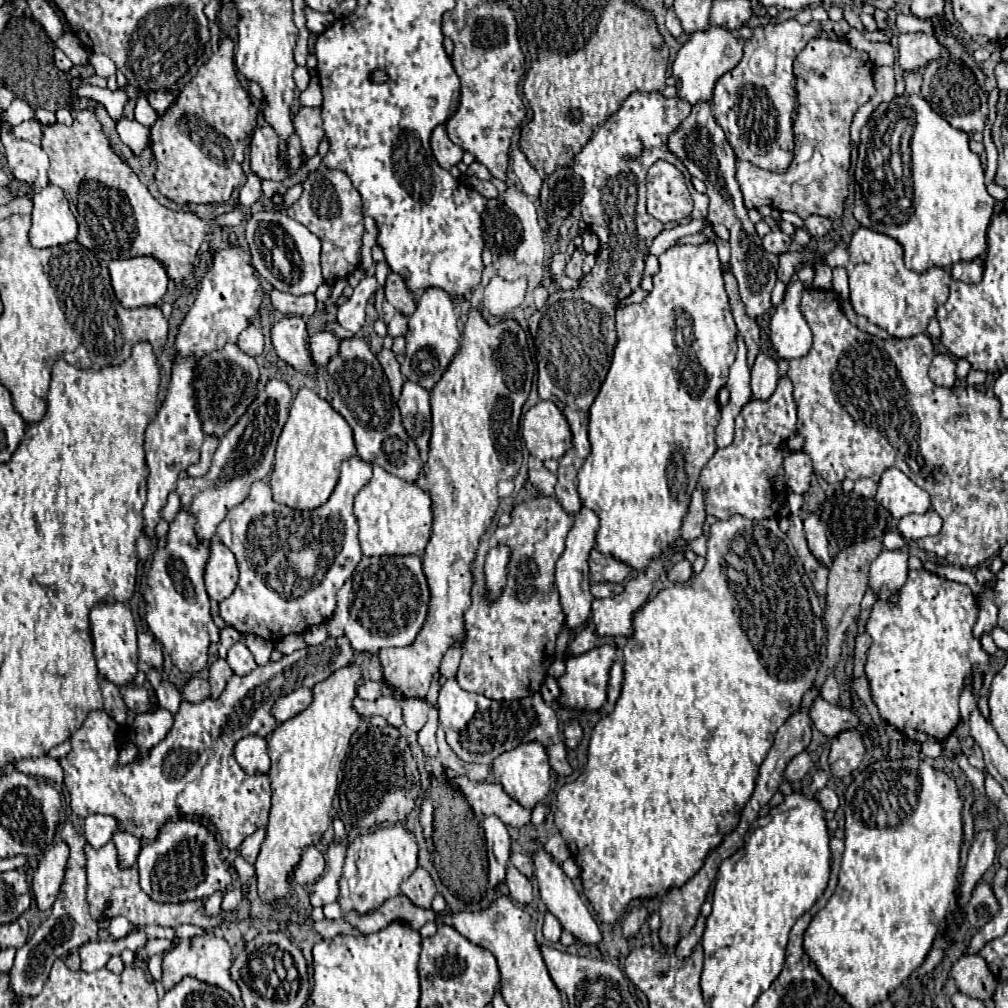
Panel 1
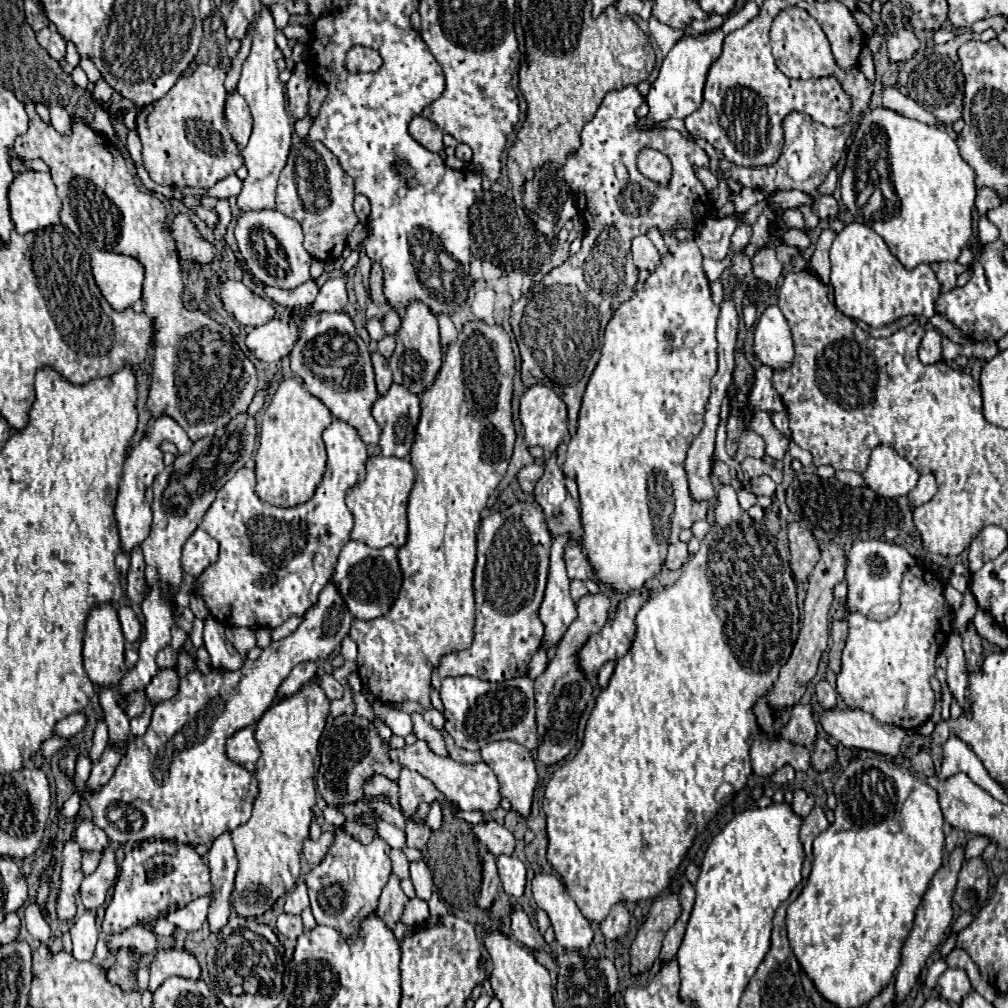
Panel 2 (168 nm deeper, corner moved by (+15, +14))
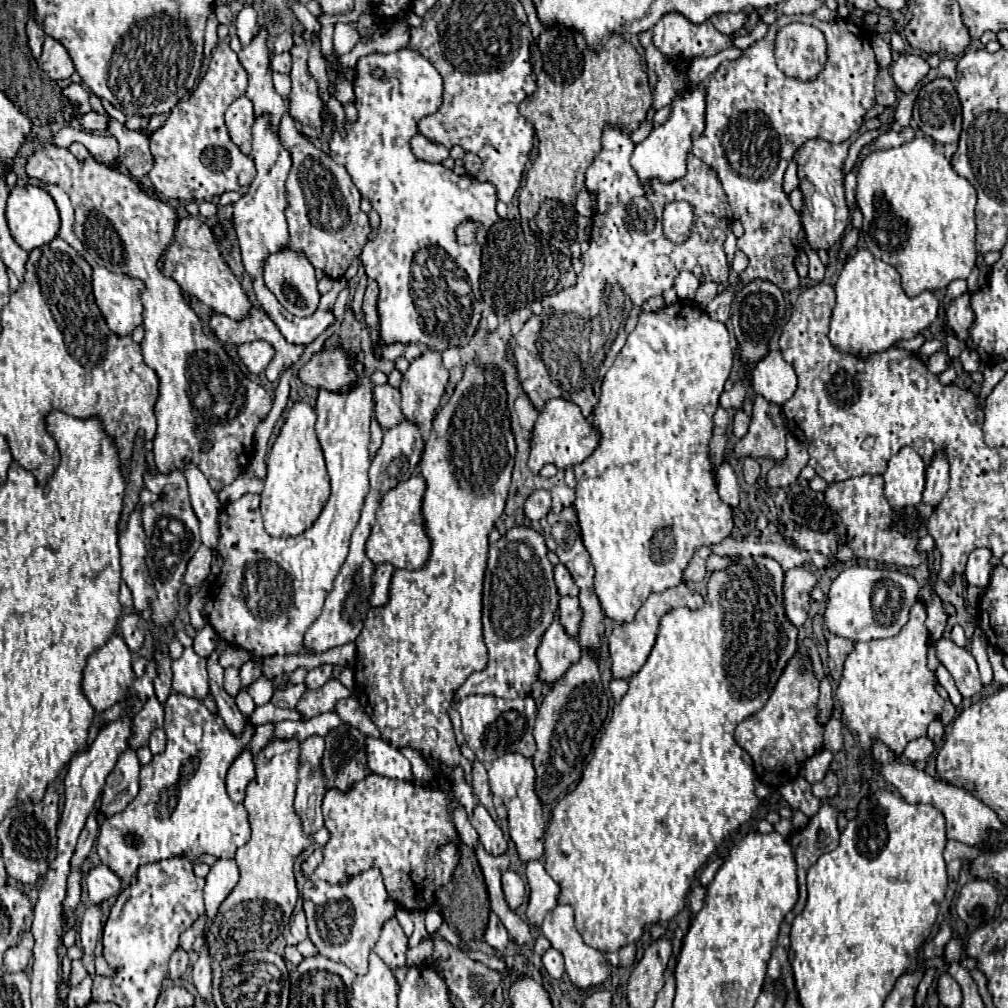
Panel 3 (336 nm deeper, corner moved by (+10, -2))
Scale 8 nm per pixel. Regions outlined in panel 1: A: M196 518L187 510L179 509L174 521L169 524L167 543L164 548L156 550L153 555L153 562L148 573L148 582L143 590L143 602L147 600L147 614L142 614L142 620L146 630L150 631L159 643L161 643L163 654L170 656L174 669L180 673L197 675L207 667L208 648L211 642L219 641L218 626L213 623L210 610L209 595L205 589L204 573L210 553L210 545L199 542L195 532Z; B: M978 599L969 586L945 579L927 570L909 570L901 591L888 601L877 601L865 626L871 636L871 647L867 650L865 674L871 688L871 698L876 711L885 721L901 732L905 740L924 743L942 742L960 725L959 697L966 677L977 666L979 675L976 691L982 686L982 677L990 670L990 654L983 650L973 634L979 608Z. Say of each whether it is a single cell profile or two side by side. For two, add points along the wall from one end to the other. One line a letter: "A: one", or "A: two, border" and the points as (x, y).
A: one
B: one

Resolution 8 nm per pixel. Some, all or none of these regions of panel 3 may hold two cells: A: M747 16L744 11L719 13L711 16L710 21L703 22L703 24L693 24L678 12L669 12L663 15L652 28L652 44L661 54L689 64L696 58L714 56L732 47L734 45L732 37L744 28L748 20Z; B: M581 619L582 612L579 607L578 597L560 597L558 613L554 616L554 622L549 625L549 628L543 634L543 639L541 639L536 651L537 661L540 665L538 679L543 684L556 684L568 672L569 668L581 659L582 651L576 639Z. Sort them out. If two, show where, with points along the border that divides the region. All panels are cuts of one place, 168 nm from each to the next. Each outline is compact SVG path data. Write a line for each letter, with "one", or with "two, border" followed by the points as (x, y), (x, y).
A: two, border (710, 20), (722, 33), (731, 37)
B: two, border (557, 614), (561, 627), (575, 638)

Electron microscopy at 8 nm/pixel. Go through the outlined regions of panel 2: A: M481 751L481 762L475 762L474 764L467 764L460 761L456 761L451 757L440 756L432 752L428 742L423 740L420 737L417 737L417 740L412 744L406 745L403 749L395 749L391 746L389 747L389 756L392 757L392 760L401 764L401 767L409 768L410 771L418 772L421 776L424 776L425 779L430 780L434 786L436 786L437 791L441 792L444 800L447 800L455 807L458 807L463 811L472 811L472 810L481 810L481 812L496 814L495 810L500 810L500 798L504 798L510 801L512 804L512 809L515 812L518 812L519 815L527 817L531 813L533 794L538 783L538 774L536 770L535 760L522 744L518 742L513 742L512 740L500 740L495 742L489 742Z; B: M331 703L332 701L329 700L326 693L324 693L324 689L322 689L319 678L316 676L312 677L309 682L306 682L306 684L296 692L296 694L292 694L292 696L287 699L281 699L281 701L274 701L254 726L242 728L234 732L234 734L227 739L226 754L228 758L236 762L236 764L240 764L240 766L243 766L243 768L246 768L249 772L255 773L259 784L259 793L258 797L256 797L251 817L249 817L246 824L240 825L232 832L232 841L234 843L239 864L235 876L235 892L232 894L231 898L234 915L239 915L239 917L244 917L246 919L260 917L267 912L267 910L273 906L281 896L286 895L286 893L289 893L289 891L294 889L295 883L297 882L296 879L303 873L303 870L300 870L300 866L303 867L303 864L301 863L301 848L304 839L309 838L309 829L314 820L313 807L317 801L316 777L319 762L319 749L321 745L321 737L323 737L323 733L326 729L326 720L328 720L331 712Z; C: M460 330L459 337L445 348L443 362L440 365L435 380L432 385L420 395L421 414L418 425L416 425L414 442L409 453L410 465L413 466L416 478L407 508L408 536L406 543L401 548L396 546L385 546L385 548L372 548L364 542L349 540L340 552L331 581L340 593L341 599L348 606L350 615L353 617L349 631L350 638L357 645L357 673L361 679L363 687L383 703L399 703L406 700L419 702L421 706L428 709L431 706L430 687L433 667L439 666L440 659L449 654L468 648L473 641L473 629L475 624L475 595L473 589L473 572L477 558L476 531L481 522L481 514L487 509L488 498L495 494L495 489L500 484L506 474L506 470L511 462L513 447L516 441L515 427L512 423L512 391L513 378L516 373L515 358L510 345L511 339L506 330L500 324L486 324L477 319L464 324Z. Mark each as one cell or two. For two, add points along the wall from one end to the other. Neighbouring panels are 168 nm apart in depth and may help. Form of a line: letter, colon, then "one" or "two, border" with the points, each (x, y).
A: two, border (482, 761), (495, 775), (498, 792), (501, 795)
B: two, border (254, 726), (254, 737), (259, 747), (259, 755), (254, 767), (255, 772)
C: two, border (397, 549), (402, 579), (395, 601), (387, 613), (380, 617), (353, 619)

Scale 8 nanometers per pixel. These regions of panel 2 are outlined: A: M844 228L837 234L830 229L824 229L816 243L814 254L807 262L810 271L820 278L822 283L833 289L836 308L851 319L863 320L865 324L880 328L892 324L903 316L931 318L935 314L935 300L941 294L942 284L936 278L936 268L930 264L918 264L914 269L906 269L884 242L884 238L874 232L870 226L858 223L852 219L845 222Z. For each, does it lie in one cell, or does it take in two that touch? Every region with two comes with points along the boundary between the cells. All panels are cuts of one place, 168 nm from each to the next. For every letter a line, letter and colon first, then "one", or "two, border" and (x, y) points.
A: two, border (836, 234), (828, 253), (830, 262), (829, 286)

